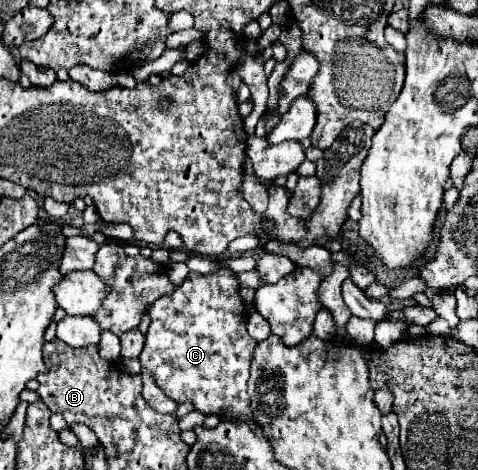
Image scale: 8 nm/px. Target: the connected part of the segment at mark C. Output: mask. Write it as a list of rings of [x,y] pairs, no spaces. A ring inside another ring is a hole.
[[[218,269],[210,275],[188,273],[184,283],[166,297],[160,297],[148,307],[152,317],[150,329],[146,333],[146,343],[140,353],[142,371],[148,371],[156,385],[176,403],[192,401],[204,415],[222,411],[222,419],[234,419],[236,415],[252,415],[250,399],[246,393],[246,381],[250,377],[250,361],[256,341],[246,331],[246,307],[238,295],[238,279],[230,269]]]

